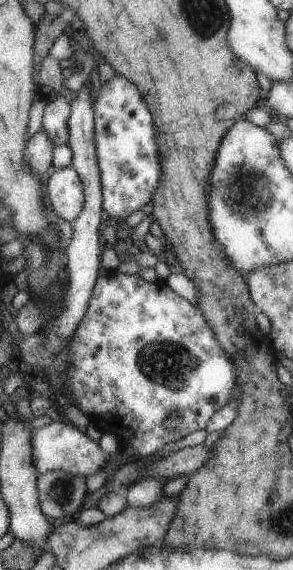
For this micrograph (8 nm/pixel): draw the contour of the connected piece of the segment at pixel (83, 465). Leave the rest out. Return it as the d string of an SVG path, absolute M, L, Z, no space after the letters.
M52 421L46 426L34 429L30 444L31 461L38 474L63 471L85 478L102 470L109 460L108 454L100 449L96 441L90 440L85 432L64 421Z

